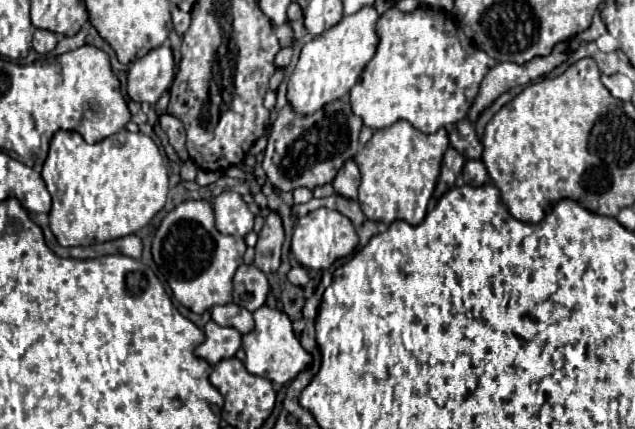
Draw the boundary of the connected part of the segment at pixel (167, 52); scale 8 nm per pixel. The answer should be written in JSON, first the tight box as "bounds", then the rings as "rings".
{"bounds":[127,45,175,105],"rings":[[[159,45],[145,57],[137,59],[127,73],[127,93],[137,103],[155,105],[163,91],[171,87],[175,75],[175,61],[171,47]]]}

